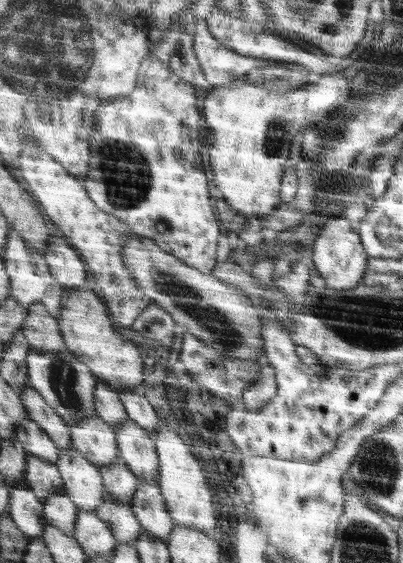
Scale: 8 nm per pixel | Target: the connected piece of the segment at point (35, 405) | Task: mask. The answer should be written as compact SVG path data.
M30 384L20 392L28 418L36 422L57 445L59 450L72 446L71 435L66 422L44 400L37 389Z

